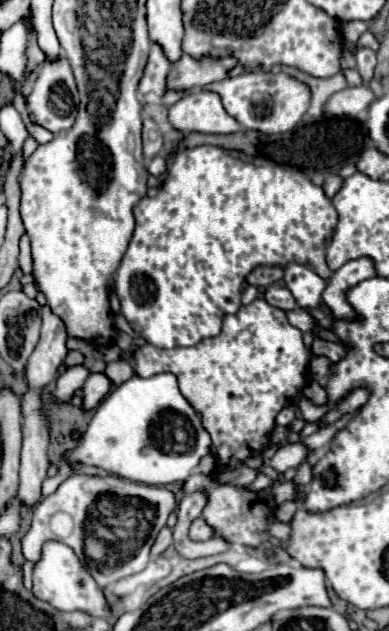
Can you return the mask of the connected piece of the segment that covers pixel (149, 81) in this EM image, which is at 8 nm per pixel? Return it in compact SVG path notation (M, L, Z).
M152 43L148 65L140 79L140 93L164 95L166 93L166 69L170 69L168 57L164 55L164 51L158 43Z

